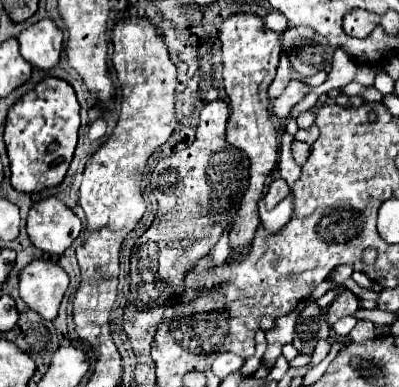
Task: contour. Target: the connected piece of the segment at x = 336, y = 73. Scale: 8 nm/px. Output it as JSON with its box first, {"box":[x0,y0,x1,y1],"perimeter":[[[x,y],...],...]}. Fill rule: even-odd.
{"box":[291,49,375,119],"perimeter":[[[337,49],[335,51],[335,61],[331,65],[331,73],[327,75],[327,81],[315,89],[311,89],[309,97],[305,97],[301,103],[297,103],[291,111],[291,117],[297,119],[303,111],[311,109],[311,105],[315,105],[319,101],[321,95],[329,93],[331,89],[341,89],[345,85],[349,85],[351,81],[373,81],[375,79],[375,71],[371,67],[367,69],[359,69],[359,65],[355,65],[353,61],[347,59],[347,55]]]}

